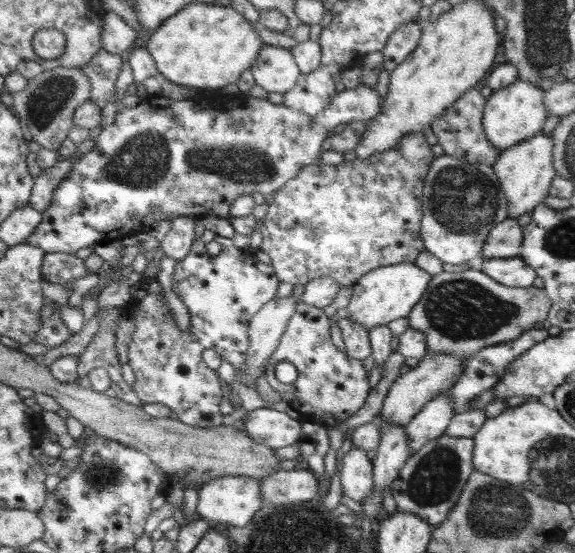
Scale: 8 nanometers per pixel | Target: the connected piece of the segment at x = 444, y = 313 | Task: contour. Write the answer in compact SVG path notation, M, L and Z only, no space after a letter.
M473 269L459 272L442 271L429 280L422 297L416 302L416 305L412 306L407 316L407 326L425 336L427 354L447 352L458 358L467 359L485 346L514 340L529 328L532 329L534 323L540 324L547 318L550 306L550 300L543 289L533 285L526 288L504 286L492 280L482 271Z

